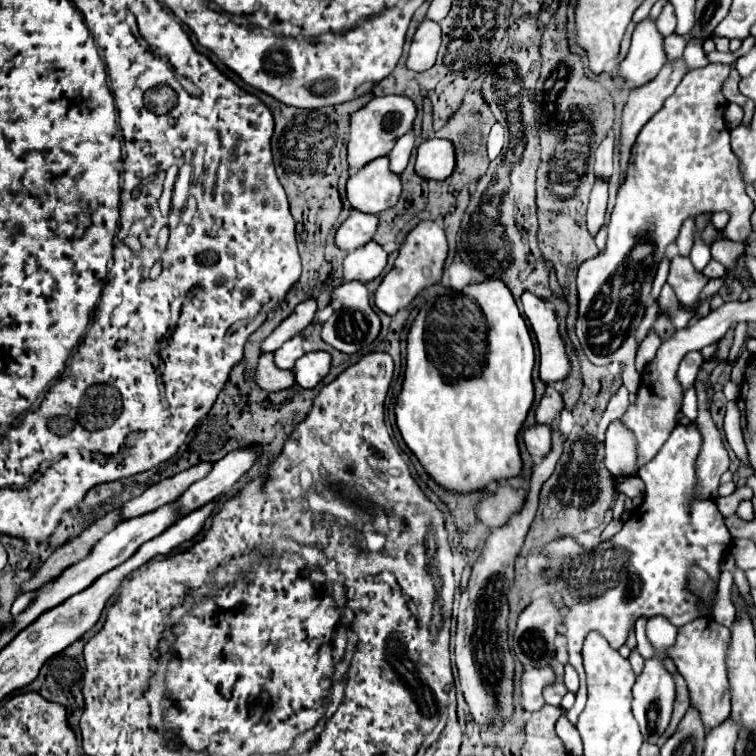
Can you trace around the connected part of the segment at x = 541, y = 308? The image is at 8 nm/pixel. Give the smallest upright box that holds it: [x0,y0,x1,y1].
[521,292,571,384]

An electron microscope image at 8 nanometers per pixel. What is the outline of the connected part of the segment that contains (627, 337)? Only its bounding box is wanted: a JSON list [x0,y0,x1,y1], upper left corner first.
[577,64,755,364]

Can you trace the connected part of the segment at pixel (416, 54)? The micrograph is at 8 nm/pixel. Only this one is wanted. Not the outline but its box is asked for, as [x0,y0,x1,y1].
[407,18,441,72]

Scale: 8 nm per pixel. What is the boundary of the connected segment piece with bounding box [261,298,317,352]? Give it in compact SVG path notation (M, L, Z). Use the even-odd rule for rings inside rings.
M305 300L301 302L295 312L291 312L289 318L285 318L273 332L271 336L265 338L261 350L263 352L275 352L277 348L281 348L287 340L291 340L293 336L301 334L311 322L313 322L313 316L317 312L317 300Z

